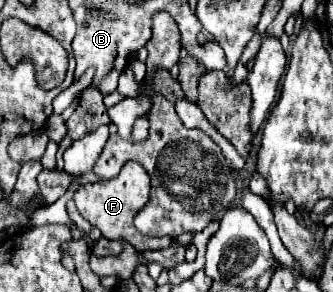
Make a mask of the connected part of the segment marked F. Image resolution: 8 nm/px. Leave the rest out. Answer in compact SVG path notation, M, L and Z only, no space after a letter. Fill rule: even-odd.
M126 162L120 174L112 180L102 180L96 184L84 184L74 192L74 204L78 212L92 224L96 226L104 238L108 240L126 240L132 244L140 254L148 250L164 250L172 246L170 236L144 236L134 228L134 216L146 206L150 198L150 176L138 162Z

